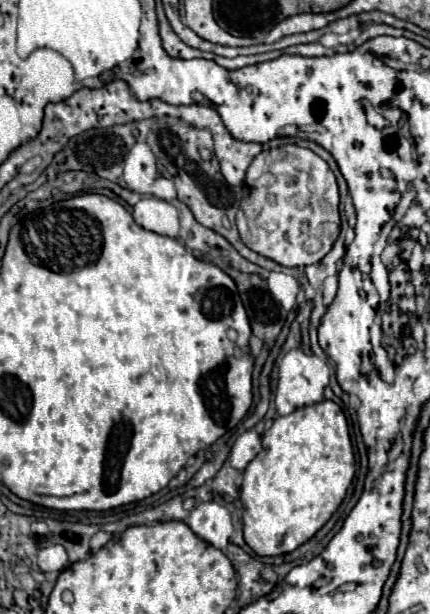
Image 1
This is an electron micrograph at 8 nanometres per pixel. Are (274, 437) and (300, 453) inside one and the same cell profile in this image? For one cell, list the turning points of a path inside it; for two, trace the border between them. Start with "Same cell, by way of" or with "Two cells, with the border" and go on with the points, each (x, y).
Same cell, by way of (279, 443)

